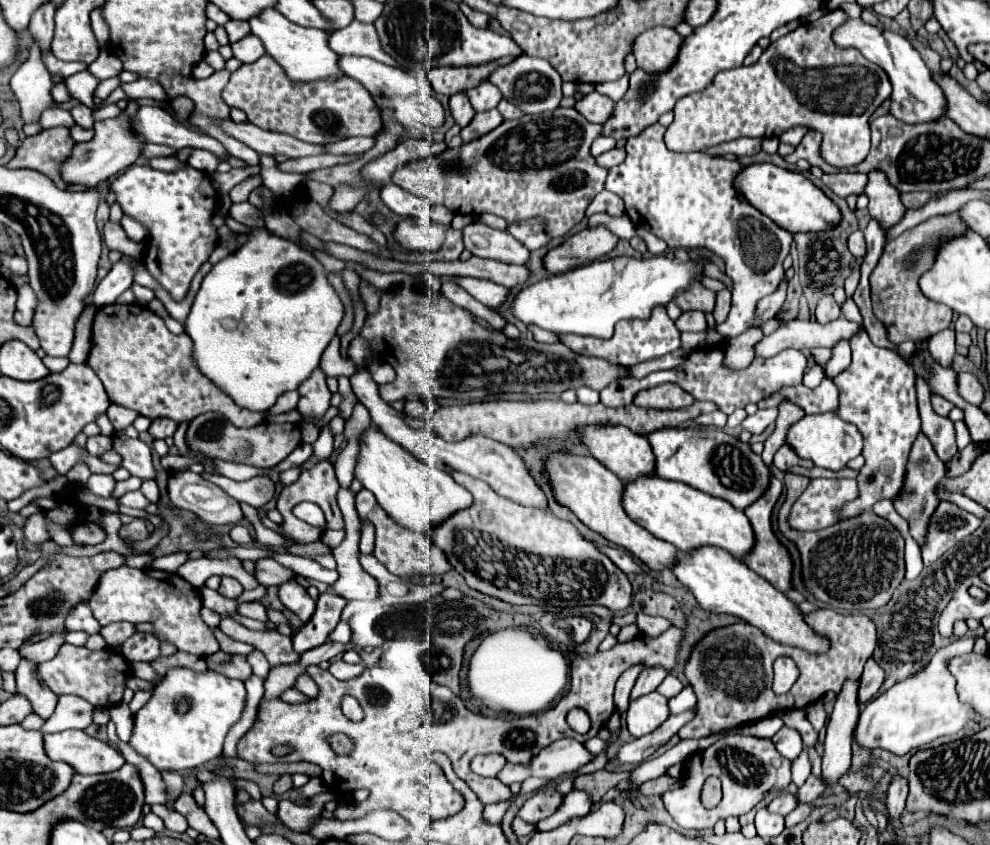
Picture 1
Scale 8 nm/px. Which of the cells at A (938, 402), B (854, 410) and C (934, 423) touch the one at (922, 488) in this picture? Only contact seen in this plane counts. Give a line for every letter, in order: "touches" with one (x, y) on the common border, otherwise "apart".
A: apart
B: touches (905, 466)
C: touches (932, 446)

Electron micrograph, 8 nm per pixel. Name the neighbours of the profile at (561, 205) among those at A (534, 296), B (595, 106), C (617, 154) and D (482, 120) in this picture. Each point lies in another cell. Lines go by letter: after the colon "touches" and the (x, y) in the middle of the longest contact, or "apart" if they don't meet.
A: apart
B: touches (585, 118)
C: touches (601, 164)
D: touches (484, 134)

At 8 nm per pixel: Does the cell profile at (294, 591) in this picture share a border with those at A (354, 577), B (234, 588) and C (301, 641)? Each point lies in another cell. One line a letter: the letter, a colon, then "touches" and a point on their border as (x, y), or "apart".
A: apart
B: apart
C: touches (312, 613)

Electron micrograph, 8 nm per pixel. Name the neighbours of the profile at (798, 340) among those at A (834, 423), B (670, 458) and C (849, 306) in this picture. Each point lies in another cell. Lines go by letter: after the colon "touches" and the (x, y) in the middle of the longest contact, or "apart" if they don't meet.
A: apart
B: apart
C: touches (850, 320)

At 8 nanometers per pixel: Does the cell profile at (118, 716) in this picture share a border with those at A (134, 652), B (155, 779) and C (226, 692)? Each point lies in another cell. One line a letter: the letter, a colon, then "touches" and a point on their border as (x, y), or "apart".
A: apart
B: touches (116, 732)
C: touches (132, 727)

